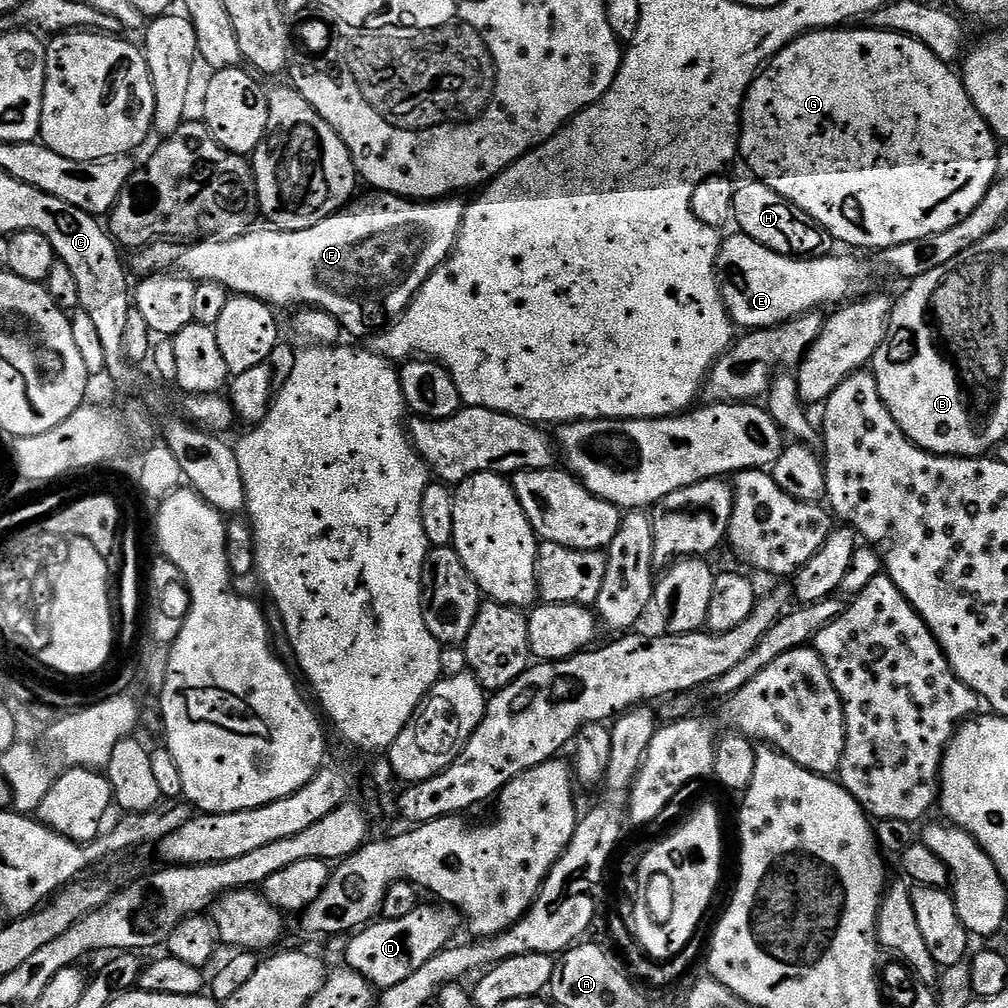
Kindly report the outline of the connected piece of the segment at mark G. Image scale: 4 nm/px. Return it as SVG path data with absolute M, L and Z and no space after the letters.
M848 26L843 30L817 30L806 32L803 36L792 41L792 64L784 68L784 92L776 92L772 96L772 120L740 121L739 159L748 163L751 175L761 184L770 186L782 198L786 198L798 210L810 214L814 222L818 222L833 241L841 240L849 244L849 249L876 248L883 250L902 246L902 242L914 242L914 238L926 238L926 234L942 234L942 230L950 230L950 226L958 226L970 210L986 198L990 186L995 184L998 177L996 173L997 137L993 136L988 123L968 97L964 89L964 81L959 75L951 72L949 65L940 60L922 42L909 36L894 34L893 32L880 32L876 28L867 26Z

